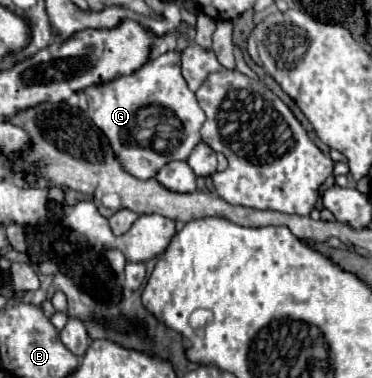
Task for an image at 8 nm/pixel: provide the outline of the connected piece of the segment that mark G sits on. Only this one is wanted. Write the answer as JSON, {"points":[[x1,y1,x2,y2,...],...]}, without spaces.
{"points":[[168,51,144,63,132,75,124,75,124,77,118,77,118,79,100,83,100,85,92,85,84,93,88,97,90,119,104,131,104,135,108,137,112,145,114,155,118,155,118,161,122,163,122,167,126,167,126,173,138,179,156,177,156,173,170,161,186,161,192,149,200,143,200,127,206,121,206,115,200,109,194,93,188,89,180,73,178,51]]}

